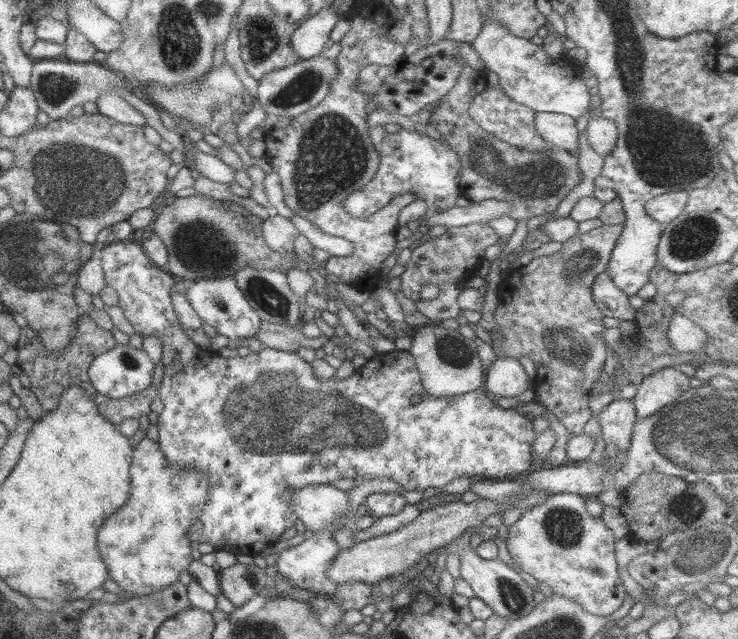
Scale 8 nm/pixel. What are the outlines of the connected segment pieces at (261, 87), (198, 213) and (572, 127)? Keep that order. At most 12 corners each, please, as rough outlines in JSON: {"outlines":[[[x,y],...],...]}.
{"outlines":[[[324,54],[258,80],[253,106],[299,116],[322,102],[336,75]],[[175,197],[150,229],[182,280],[284,274],[263,220],[233,202]],[[540,112],[536,132],[548,144],[568,151],[579,148],[576,121]]]}

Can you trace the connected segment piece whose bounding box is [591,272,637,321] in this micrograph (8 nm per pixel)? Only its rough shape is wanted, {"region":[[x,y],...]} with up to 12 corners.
{"region":[[606,272],[594,279],[600,313],[634,321],[637,309]]}

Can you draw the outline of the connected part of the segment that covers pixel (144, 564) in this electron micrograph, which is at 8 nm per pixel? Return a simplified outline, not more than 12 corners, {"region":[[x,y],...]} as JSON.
{"region":[[154,440],[132,452],[130,497],[96,534],[108,580],[133,597],[193,561],[200,469]]}

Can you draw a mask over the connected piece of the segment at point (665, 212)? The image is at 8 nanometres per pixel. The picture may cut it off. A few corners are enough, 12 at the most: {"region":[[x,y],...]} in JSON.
{"region":[[689,191],[646,202],[646,213],[664,226],[684,212]]}

